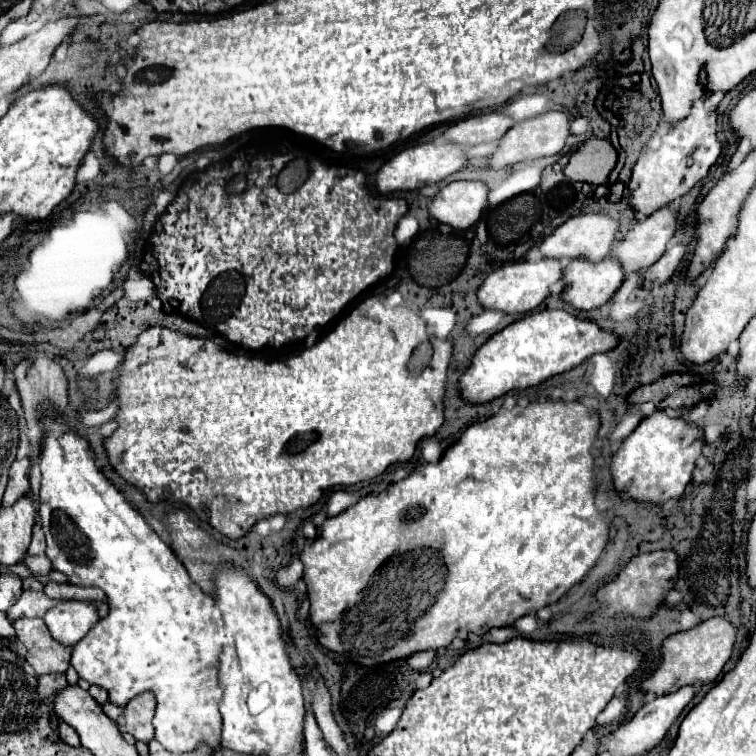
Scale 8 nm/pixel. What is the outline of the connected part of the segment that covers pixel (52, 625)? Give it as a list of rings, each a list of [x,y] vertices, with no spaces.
[[[66,600],[44,614],[52,638],[64,646],[78,644],[98,620],[96,606],[86,600]]]

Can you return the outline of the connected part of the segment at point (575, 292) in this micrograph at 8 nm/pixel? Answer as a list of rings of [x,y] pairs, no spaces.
[[[578,256],[566,264],[564,280],[568,280],[568,286],[562,298],[578,310],[592,310],[612,298],[624,280],[624,270],[614,256],[600,262]]]

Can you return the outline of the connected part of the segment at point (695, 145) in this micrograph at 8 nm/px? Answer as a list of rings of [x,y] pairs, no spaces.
[[[700,70],[698,84],[702,88],[702,96],[692,102],[690,114],[684,120],[672,124],[668,134],[660,136],[660,146],[650,148],[646,146],[632,170],[632,178],[628,182],[632,200],[630,206],[638,212],[640,218],[650,216],[660,206],[684,196],[698,180],[702,180],[710,166],[718,160],[722,152],[722,142],[718,140],[718,112],[716,108],[706,110],[706,100],[710,98],[710,90],[706,88],[706,70]]]

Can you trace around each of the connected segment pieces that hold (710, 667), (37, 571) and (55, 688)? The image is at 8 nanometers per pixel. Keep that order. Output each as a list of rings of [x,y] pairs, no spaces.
[[[710,618],[692,630],[672,634],[662,644],[662,662],[658,670],[642,682],[644,692],[668,694],[692,682],[712,682],[732,656],[736,642],[736,628],[726,618]]]
[[[28,552],[22,558],[22,564],[34,574],[34,576],[48,576],[52,570],[52,562],[46,560],[44,556],[30,556]]]
[[[48,674],[48,676],[40,676],[38,678],[38,694],[42,698],[52,696],[52,694],[64,690],[66,686],[68,686],[66,674]]]

